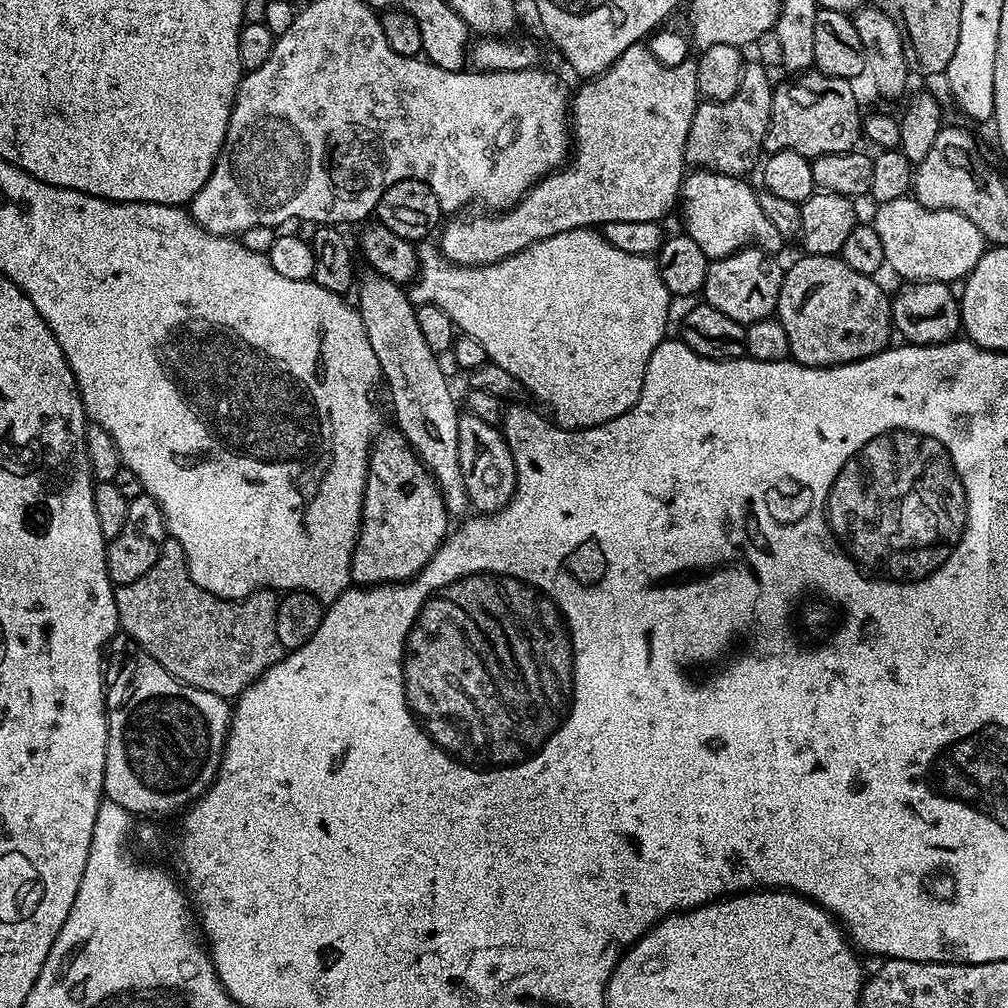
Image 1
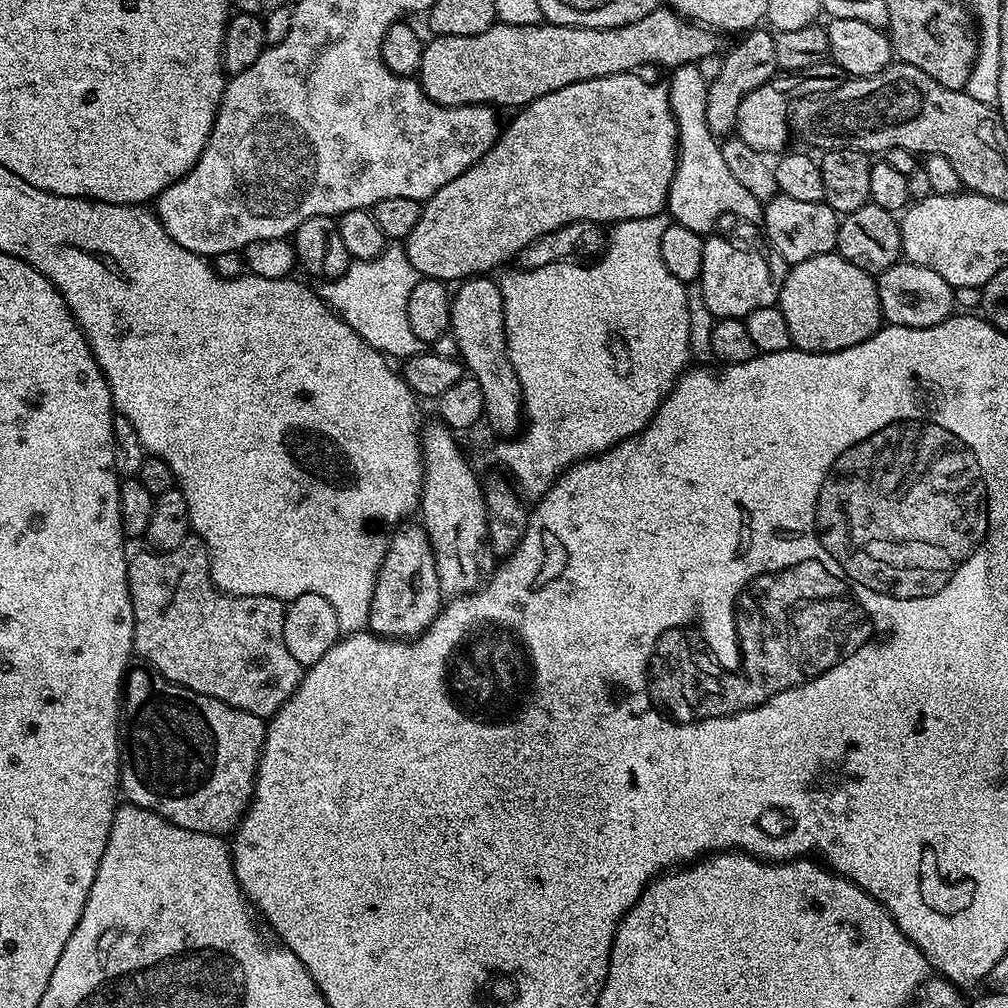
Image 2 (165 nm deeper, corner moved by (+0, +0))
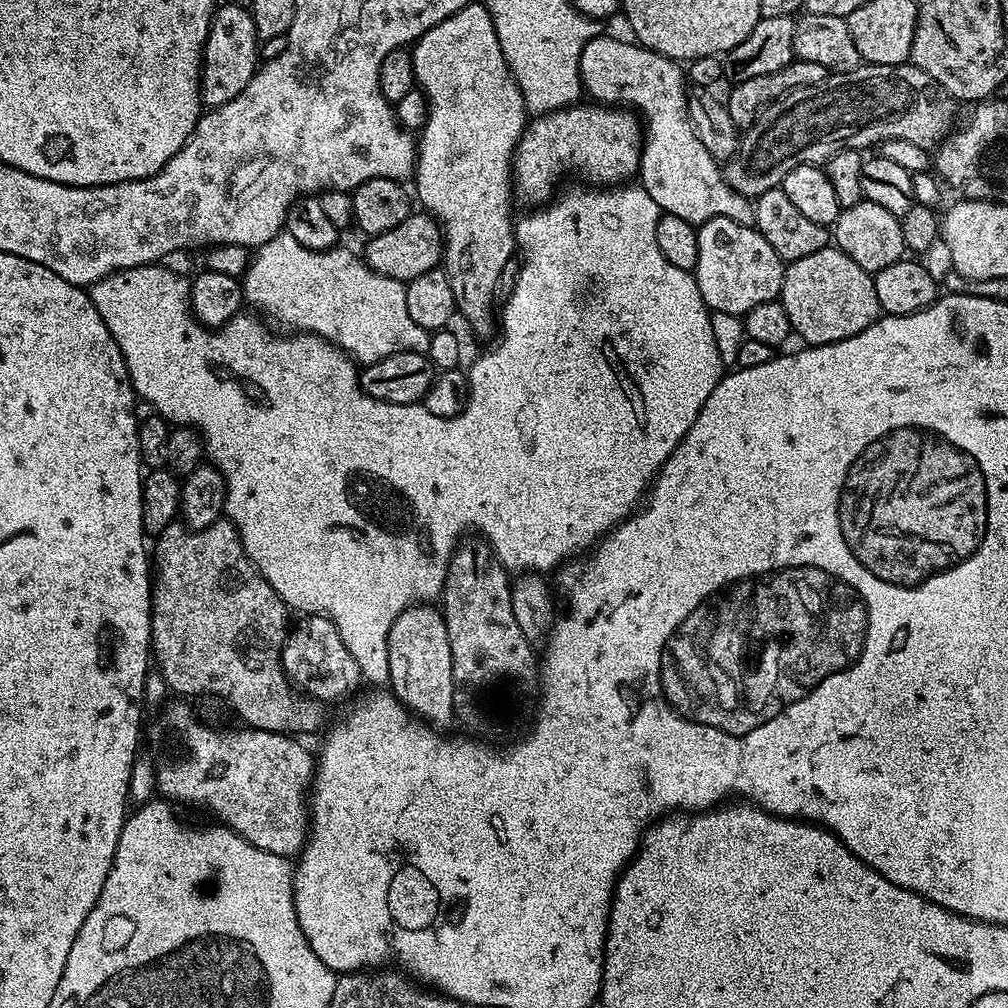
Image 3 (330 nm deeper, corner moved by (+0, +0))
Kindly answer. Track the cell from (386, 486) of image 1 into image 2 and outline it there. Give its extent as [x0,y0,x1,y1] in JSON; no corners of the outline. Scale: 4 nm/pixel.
[368,523,442,640]

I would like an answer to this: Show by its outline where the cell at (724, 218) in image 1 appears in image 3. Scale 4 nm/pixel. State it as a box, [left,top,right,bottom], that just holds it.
[580,34,755,226]

